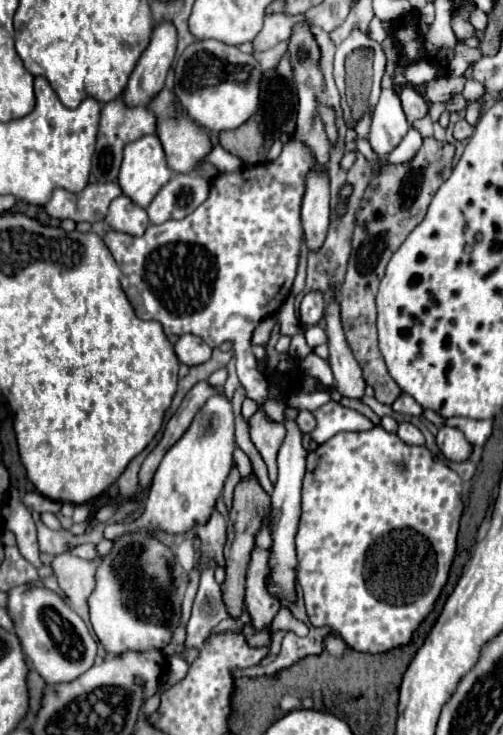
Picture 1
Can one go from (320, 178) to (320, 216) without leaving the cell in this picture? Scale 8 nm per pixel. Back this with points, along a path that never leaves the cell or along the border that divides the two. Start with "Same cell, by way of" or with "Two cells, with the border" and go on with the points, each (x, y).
Same cell, by way of (321, 197)

